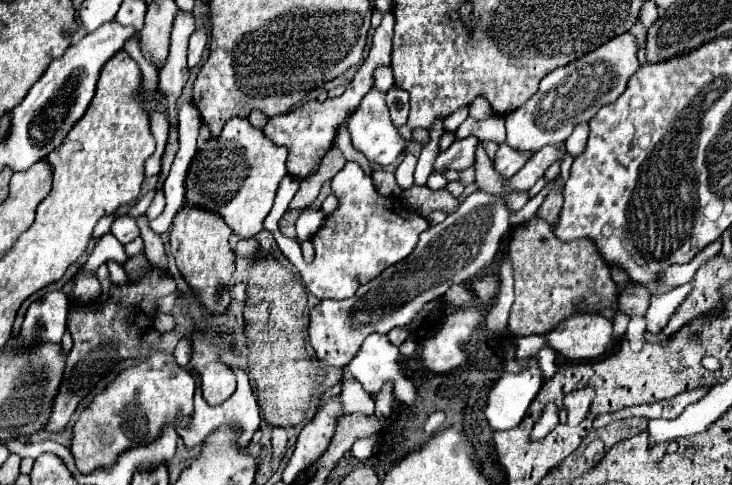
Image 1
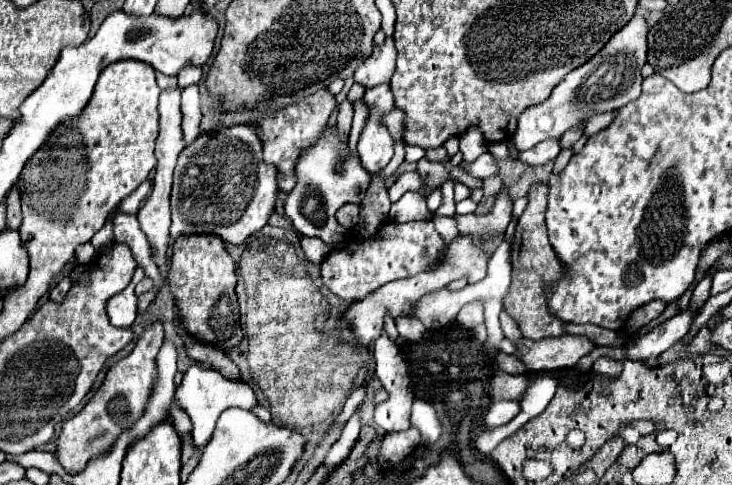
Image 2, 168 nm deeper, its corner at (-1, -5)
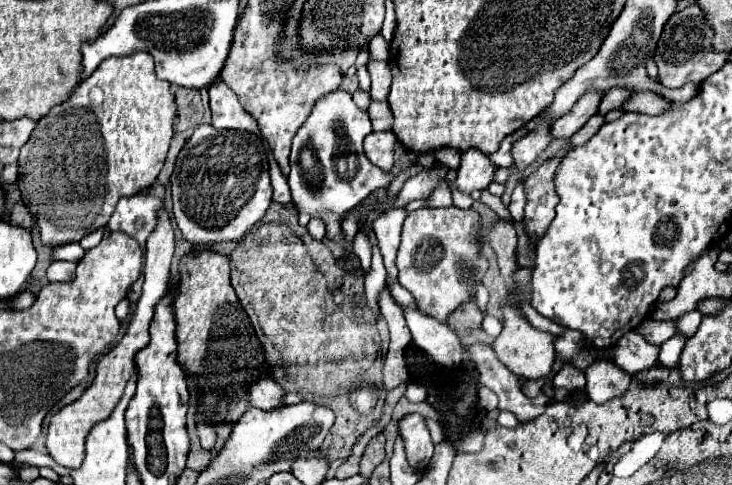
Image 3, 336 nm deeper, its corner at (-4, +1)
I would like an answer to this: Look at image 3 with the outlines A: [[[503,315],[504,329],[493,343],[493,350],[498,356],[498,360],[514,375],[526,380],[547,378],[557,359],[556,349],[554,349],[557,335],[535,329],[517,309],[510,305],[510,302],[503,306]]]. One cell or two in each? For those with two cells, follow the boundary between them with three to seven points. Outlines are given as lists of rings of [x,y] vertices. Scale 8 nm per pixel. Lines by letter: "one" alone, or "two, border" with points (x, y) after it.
A: one

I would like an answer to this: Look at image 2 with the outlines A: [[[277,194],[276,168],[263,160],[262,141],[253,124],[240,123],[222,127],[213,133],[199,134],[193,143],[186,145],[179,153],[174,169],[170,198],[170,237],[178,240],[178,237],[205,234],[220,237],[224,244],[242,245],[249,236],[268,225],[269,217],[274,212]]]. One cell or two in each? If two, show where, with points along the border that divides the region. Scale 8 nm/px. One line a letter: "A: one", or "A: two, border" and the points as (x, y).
A: one

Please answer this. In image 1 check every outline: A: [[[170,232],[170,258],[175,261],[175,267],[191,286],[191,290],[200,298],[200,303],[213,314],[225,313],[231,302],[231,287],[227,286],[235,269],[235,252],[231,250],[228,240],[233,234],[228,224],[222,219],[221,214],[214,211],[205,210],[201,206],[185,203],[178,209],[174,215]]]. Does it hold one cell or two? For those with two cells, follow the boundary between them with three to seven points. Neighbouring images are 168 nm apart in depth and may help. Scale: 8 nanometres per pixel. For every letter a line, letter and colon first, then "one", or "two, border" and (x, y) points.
A: one

